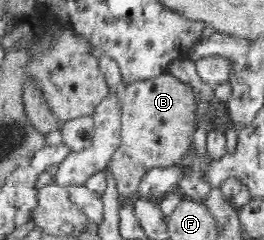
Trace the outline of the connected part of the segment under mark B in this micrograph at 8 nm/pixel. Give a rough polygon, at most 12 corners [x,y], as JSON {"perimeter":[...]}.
{"perimeter":[[123,80],[120,145],[105,169],[123,202],[175,167],[197,129],[193,86]]}

